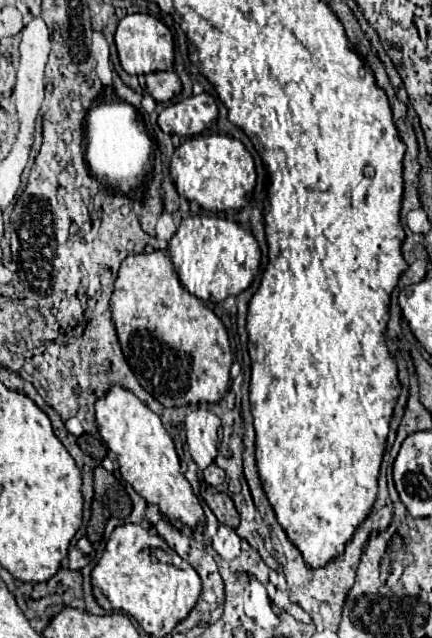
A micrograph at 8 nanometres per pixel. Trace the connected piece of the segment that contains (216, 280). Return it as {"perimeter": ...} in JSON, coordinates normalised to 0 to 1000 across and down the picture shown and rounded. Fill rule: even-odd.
{"perimeter":[[[433,340],[419,346],[410,365],[396,371],[391,378],[391,397],[396,397],[396,409],[405,418],[405,428],[414,431],[419,447],[447,459],[451,466],[461,466],[465,472],[521,472],[530,462],[553,462],[558,456],[567,456],[581,440],[590,437],[600,415],[604,415],[604,393],[595,384],[595,375],[567,362],[558,353],[512,343],[512,340]]]}

